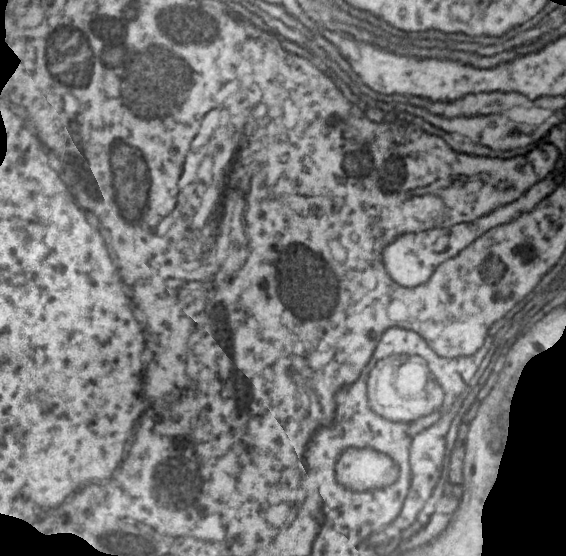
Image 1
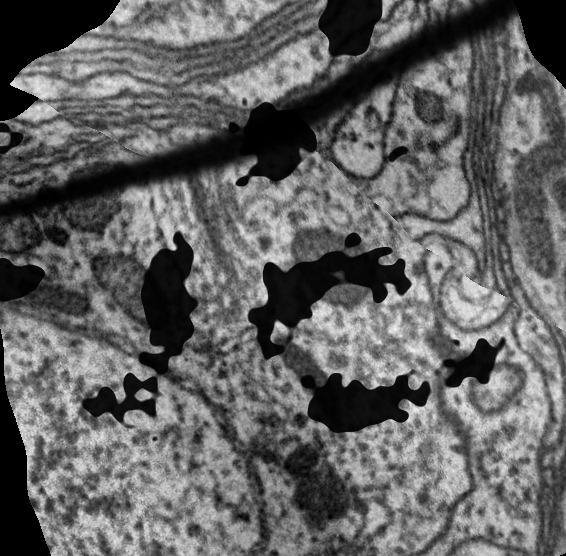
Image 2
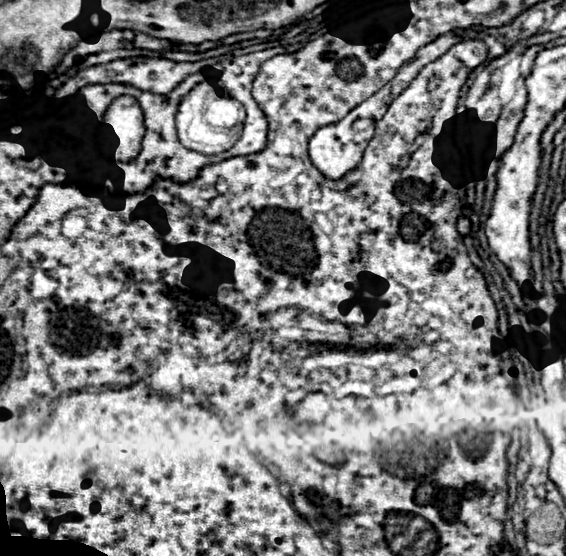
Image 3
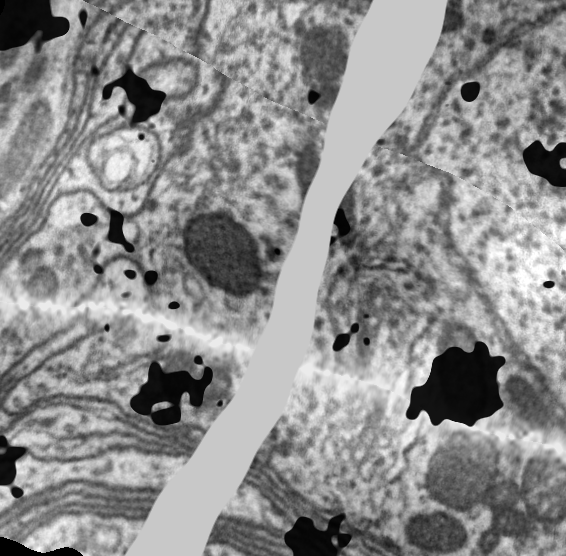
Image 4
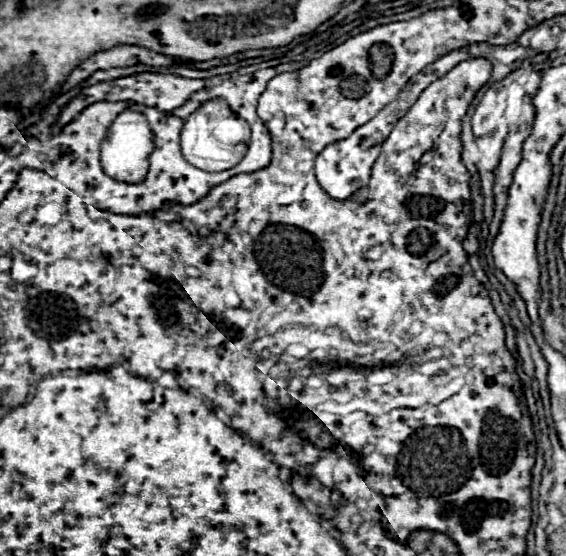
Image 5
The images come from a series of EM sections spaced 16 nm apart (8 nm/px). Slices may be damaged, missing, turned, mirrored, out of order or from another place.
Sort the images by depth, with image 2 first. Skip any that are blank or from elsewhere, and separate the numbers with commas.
2, 4, 1, 3, 5

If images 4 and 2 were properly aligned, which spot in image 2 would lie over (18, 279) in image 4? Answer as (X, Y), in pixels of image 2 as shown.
(452, 98)

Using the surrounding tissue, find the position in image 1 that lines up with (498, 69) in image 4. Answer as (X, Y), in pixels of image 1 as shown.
(57, 484)

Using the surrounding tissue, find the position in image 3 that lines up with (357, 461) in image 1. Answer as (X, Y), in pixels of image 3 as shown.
(126, 139)

